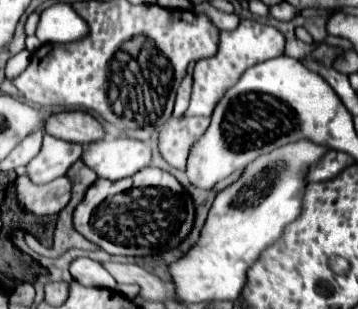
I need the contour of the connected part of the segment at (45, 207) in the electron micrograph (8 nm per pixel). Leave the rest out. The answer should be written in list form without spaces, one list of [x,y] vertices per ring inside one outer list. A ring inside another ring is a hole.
[[[17,177],[19,203],[35,215],[59,213],[71,199],[71,179],[57,177],[47,185],[33,185],[29,177]]]

